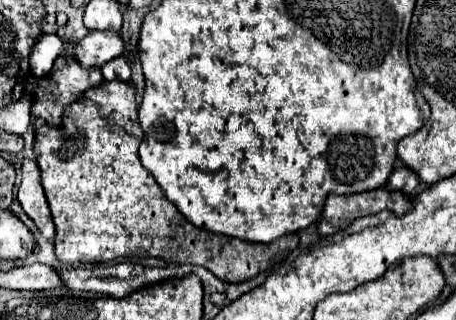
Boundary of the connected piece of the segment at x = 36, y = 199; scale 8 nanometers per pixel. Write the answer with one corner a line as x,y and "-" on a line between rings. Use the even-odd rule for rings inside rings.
29,157
21,159
21,185
19,185
17,199
23,207
23,211
35,221
35,225
39,227
43,237
53,239
55,227
53,227
53,219
49,213
49,205
47,205
45,193
43,193
43,187
41,187
39,167
37,167
35,159
29,159

